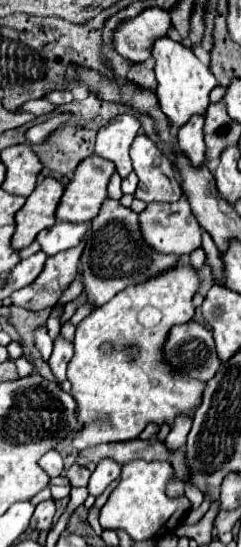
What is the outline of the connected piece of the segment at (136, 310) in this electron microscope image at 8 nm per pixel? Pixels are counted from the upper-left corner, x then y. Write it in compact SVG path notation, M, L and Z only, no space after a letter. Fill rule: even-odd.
M186 262L182 268L166 272L166 276L126 288L126 292L120 292L108 304L96 308L78 324L68 380L82 428L76 432L72 448L82 450L96 444L136 440L148 424L172 426L176 416L194 414L206 384L176 378L164 360L162 348L172 326L186 324L194 318L192 296L198 286L200 276ZM104 342L112 346L112 352L102 352ZM128 348L138 350L128 354Z

